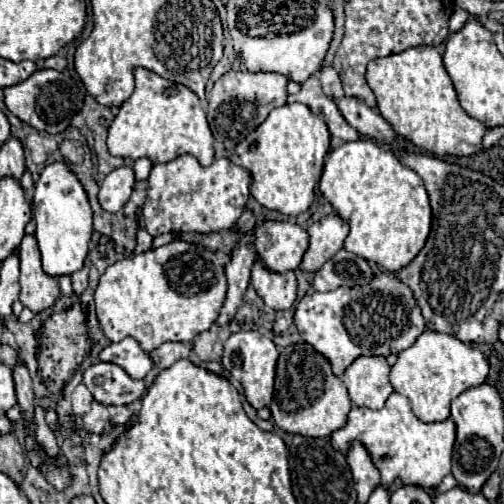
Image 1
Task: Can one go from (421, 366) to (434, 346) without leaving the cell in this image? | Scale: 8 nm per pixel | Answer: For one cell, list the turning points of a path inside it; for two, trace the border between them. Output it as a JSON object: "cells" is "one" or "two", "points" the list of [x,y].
{"cells":"one","points":[[423,355]]}

